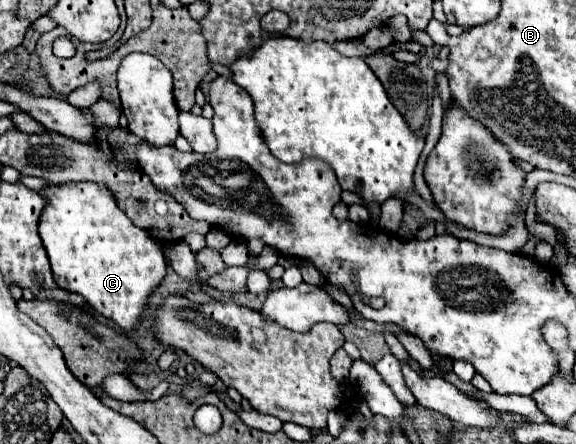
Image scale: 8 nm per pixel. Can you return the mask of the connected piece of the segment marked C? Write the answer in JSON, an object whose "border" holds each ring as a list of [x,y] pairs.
{"border":[[[81,182],[81,184],[51,184],[43,190],[47,196],[47,206],[39,220],[39,236],[47,250],[53,278],[57,286],[77,292],[85,298],[85,302],[103,318],[113,320],[121,330],[131,332],[145,316],[151,294],[159,288],[163,278],[167,276],[167,262],[161,250],[161,244],[153,240],[147,230],[137,228],[125,212],[117,206],[113,194],[99,184]]]}

